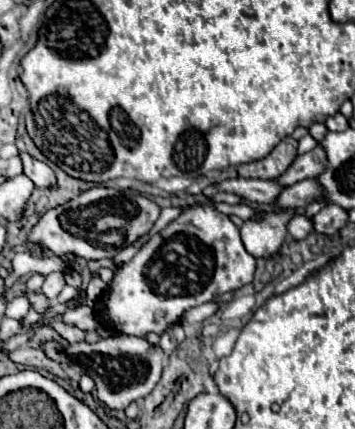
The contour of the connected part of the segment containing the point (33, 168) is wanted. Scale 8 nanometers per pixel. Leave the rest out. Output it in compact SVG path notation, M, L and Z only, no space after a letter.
M20 154L20 158L22 158L22 164L24 164L24 174L26 174L38 188L52 188L52 186L56 184L56 176L54 176L54 172L52 172L46 164L34 160L34 158L28 156L28 154Z

